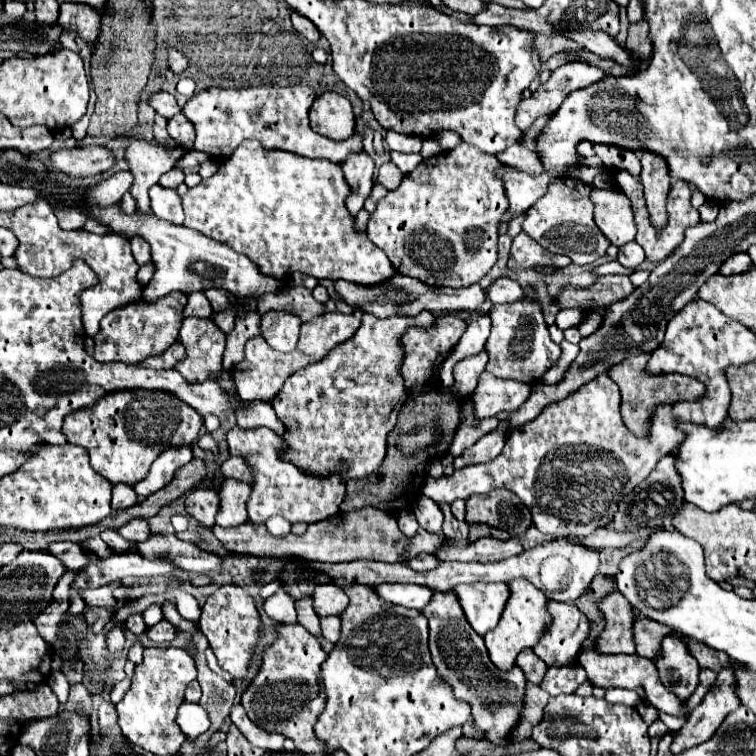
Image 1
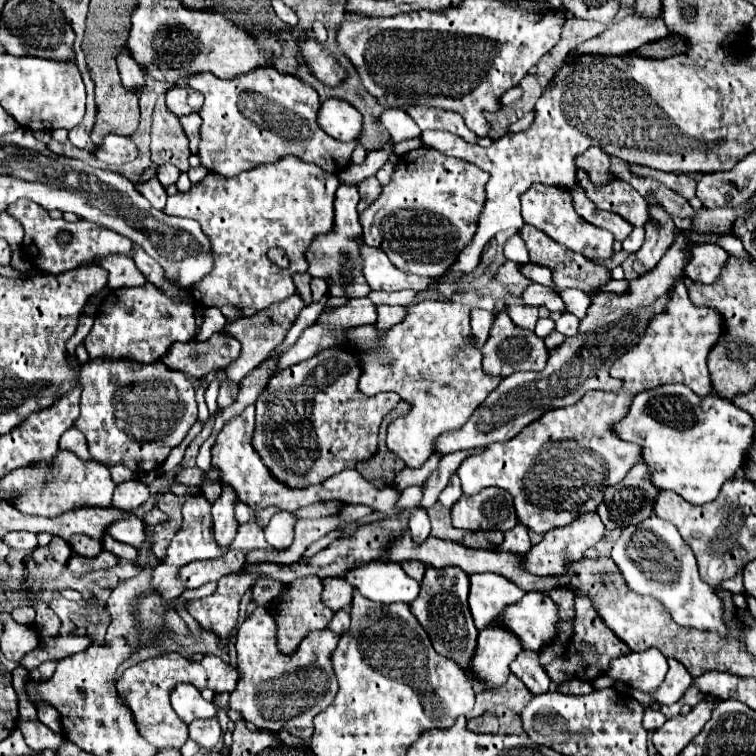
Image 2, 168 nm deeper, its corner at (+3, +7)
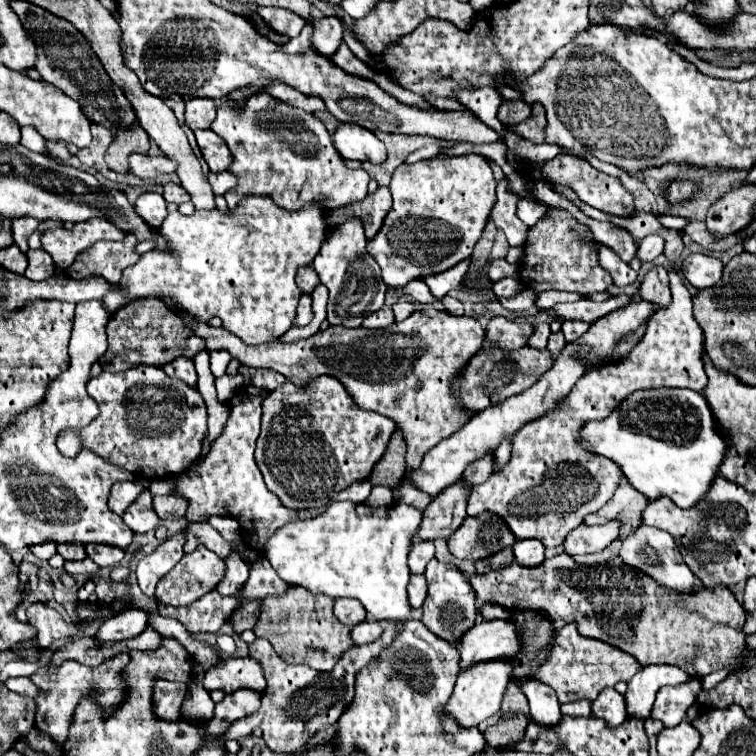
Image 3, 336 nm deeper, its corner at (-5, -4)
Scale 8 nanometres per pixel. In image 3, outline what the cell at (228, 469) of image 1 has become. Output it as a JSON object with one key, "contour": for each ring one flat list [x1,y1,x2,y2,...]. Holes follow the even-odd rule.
{"contour":[[165,495,165,497,155,497,153,505,161,519,179,519,185,515,189,503,179,495]]}

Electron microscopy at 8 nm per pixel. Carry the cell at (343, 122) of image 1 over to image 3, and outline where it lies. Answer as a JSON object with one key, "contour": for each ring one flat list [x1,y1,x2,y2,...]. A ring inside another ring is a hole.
{"contour":[[339,123,339,127,333,131,333,143,343,159,383,163,387,157,385,145,377,139,373,131,367,131,365,127,355,127,351,123]]}

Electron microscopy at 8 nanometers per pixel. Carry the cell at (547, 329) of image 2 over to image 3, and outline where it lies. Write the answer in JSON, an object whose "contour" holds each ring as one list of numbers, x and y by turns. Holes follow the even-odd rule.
{"contour":[[537,323,537,325,535,325,535,333,533,333,533,337,529,339,529,345,531,345,531,347,537,347,537,349,545,349,549,335,551,335,549,323]]}

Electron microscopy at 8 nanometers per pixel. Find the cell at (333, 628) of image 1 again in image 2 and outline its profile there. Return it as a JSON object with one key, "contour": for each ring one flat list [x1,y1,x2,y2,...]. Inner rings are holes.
{"contour":[[339,610,339,612,335,612,329,630,337,632,337,634,343,634,343,632,347,632,349,622,351,622,351,618,349,618,349,610]]}

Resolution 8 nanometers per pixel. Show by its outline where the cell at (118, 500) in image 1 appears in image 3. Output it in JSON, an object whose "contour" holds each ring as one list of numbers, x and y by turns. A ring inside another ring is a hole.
{"contour":[[143,491,135,503,129,505,129,509,123,513,123,521,135,531,135,533,147,533,153,531,159,523,159,517,153,509,153,497,149,491]]}

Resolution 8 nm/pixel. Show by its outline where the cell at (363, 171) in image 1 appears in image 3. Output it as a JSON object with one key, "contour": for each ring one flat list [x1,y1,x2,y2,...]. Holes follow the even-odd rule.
{"contour":[[349,217,329,233,313,261,321,283,329,289,327,321,331,325,359,327,369,313,379,311,385,303,387,285,381,279,381,269,377,261,367,253,365,243,367,239,363,231,363,221,359,217]]}

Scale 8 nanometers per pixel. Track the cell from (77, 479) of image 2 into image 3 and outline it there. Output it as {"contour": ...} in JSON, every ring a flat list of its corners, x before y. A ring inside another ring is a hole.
{"contour":[[141,479,141,483,133,483,133,481,115,483,109,493,109,509,115,511,117,515,123,515,123,511,137,499,137,495,143,489,149,489,149,479]]}

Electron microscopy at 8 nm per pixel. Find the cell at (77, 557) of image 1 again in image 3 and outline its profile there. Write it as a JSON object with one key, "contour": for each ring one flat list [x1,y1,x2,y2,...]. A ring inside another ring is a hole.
{"contour":[[89,543,85,551,99,567,115,567,125,557,125,551,119,551,119,547,99,547,95,543]]}

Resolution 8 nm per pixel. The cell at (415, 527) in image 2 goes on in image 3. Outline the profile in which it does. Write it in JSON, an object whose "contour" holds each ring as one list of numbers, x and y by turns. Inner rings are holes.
{"contour":[[417,541,409,553,409,569,411,573,423,573,425,565,433,559,433,543,431,541]]}

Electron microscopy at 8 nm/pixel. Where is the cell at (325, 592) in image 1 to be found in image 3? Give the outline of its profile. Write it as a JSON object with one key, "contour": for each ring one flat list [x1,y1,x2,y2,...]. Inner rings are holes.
{"contour":[[335,599,335,617,343,623,343,625,357,625,365,619,367,611,363,611,361,603,357,599]]}

